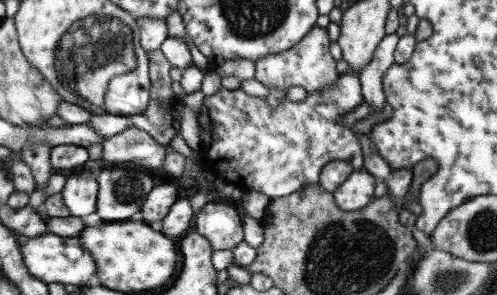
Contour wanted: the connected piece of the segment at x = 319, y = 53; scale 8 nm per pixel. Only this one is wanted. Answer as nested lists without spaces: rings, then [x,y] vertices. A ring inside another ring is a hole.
[[[314,28],[300,44],[296,44],[289,51],[278,52],[258,60],[255,78],[270,89],[285,90],[285,92],[290,86],[302,86],[306,93],[332,86],[332,83],[336,83],[340,76],[335,69],[336,61],[328,53],[328,44],[327,30]]]

